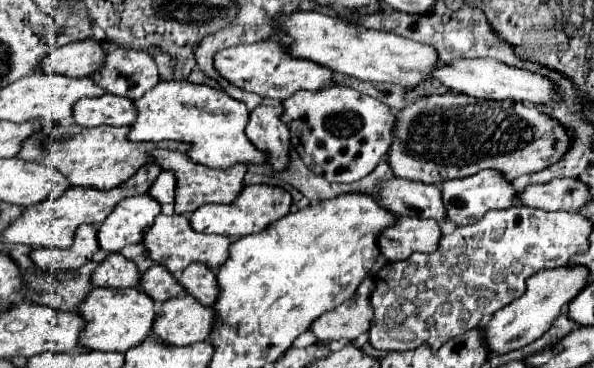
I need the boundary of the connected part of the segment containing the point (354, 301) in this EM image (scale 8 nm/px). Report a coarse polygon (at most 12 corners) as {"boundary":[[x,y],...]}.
{"boundary":[[367,277],[341,307],[327,311],[311,331],[319,343],[355,341],[369,331],[373,309]]}

